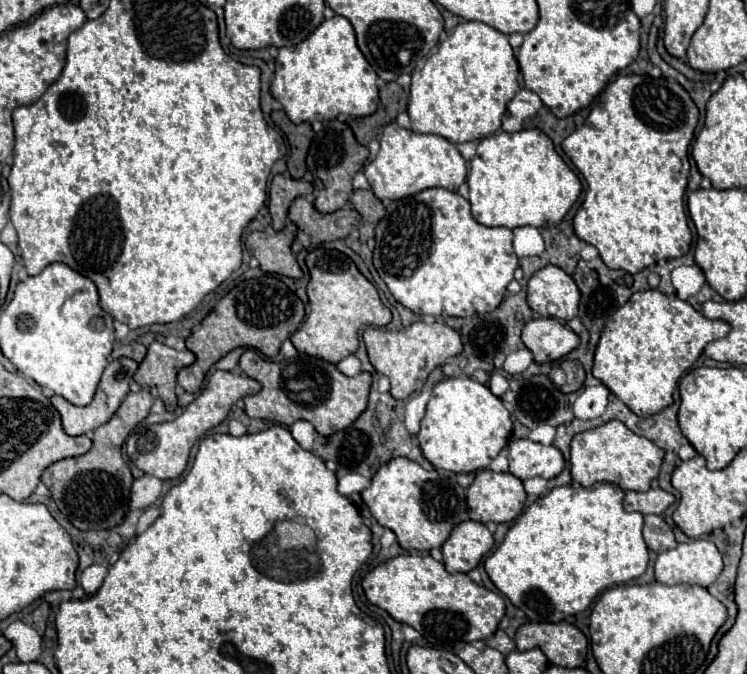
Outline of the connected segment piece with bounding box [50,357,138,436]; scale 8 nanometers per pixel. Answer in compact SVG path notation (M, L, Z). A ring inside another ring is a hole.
M122 357L122 359L114 359L108 363L108 367L104 369L102 373L102 379L100 379L100 385L98 385L98 391L92 399L90 405L86 407L78 407L78 405L72 405L70 401L66 401L64 397L52 397L50 401L54 403L54 407L58 409L60 417L62 417L62 425L64 425L64 431L70 436L79 436L87 433L91 433L94 429L98 429L100 425L108 423L110 417L116 413L116 409L120 407L122 399L128 395L130 391L130 379L134 375L134 371L138 369L138 363L128 359L128 357Z

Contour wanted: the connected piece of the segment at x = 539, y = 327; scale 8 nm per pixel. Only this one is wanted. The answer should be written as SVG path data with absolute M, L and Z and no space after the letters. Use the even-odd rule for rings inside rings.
M540 317L526 323L522 341L534 353L536 363L548 363L576 349L580 337L554 317Z

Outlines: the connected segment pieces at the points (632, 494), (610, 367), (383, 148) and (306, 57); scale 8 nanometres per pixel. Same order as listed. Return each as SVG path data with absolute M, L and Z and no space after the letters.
M652 487L648 491L628 491L624 499L624 507L628 511L638 511L642 515L648 513L662 515L672 503L674 503L674 495L660 487Z
M658 289L640 291L608 319L596 347L592 373L636 415L654 415L672 405L680 377L702 355L704 347L730 331L730 323L704 317L676 295L664 295Z
M396 123L386 125L380 137L380 144L378 140L372 140L367 148L371 155L378 153L374 161L364 167L364 175L378 199L402 199L430 187L458 191L458 187L466 181L468 175L466 159L460 155L452 141L432 133L420 135Z
M334 15L332 19L324 19L302 43L280 49L270 91L294 123L334 119L340 113L364 117L372 115L378 107L376 77L376 71L356 45L352 23L346 17Z

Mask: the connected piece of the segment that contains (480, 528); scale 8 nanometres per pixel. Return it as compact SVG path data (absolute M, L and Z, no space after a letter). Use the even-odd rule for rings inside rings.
M464 521L464 523L460 523L450 533L450 539L442 545L446 571L450 571L450 573L468 573L468 571L476 569L480 559L492 549L492 545L494 545L494 537L492 537L492 533L488 531L488 527L484 523L478 523L478 521Z

